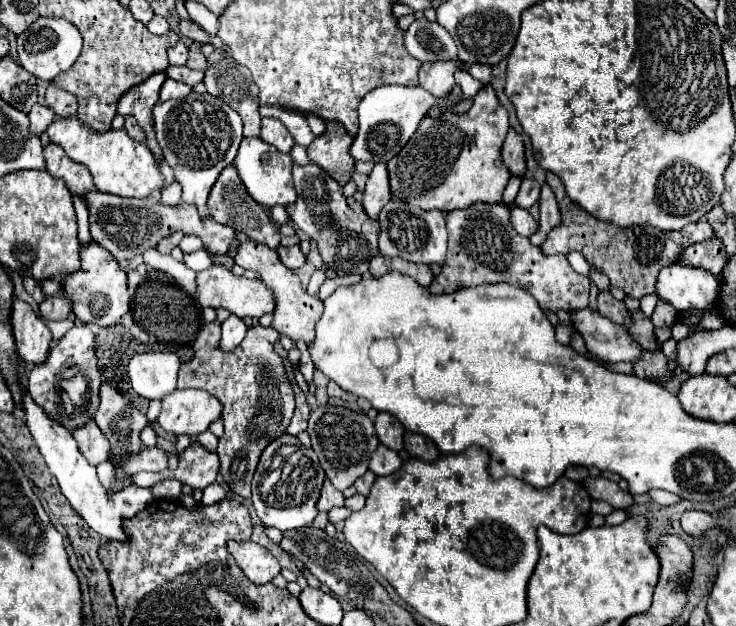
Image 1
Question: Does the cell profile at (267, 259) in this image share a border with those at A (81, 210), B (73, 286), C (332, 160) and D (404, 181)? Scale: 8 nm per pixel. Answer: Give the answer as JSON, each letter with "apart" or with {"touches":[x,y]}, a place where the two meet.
{"A":"apart","B":"apart","C":"apart","D":"apart"}

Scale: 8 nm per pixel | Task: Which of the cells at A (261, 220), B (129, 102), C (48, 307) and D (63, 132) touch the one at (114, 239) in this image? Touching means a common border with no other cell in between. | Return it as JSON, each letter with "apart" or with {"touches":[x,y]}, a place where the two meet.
{"A":{"touches":[223,223]},"B":"apart","C":"apart","D":{"touches":[121,196]}}

